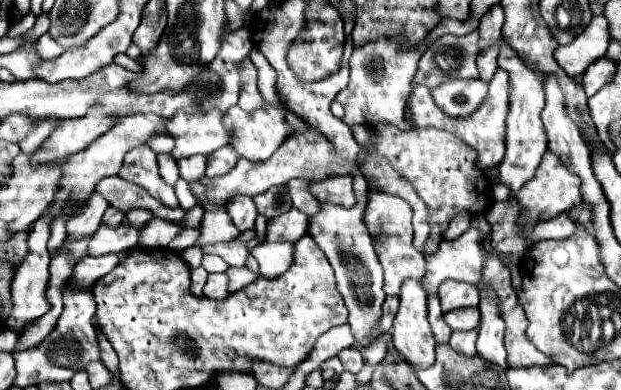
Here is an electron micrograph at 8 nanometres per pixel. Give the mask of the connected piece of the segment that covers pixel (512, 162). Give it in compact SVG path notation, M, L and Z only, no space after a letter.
M500 43L500 55L498 55L498 67L502 67L504 71L508 71L510 75L510 113L506 119L508 131L506 131L506 155L502 159L502 163L498 165L498 179L490 181L496 183L506 183L510 185L512 193L510 199L516 199L518 189L532 179L532 173L536 171L536 167L540 165L542 155L548 149L548 137L544 133L544 125L540 119L540 113L544 109L544 89L542 89L542 75L528 69L524 63L520 63L520 57L516 57L516 53L510 49L508 43Z

